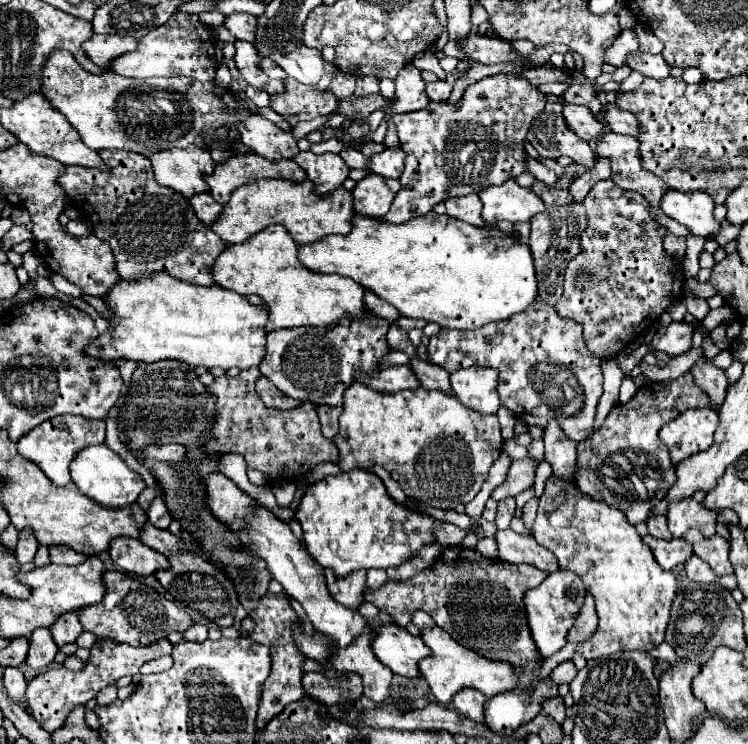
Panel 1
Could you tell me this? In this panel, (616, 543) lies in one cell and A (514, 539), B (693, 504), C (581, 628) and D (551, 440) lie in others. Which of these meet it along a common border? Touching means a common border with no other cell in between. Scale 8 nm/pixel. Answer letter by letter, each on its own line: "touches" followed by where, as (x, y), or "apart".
A: touches (547, 549)
B: apart
C: touches (597, 619)
D: touches (562, 479)

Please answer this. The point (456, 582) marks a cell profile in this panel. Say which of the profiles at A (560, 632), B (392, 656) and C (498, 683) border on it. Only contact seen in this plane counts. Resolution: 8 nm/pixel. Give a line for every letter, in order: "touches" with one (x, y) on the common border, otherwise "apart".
A: touches (527, 618)
B: touches (398, 625)
C: touches (473, 650)

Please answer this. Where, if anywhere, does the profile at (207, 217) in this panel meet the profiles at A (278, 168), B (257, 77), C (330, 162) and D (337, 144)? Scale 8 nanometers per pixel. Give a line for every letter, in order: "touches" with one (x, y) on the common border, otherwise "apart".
A: touches (215, 199)
B: apart
C: apart
D: apart

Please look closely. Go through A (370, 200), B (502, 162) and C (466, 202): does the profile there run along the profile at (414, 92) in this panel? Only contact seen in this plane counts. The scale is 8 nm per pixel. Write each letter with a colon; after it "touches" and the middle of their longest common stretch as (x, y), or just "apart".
A: apart
B: touches (409, 111)
C: apart

